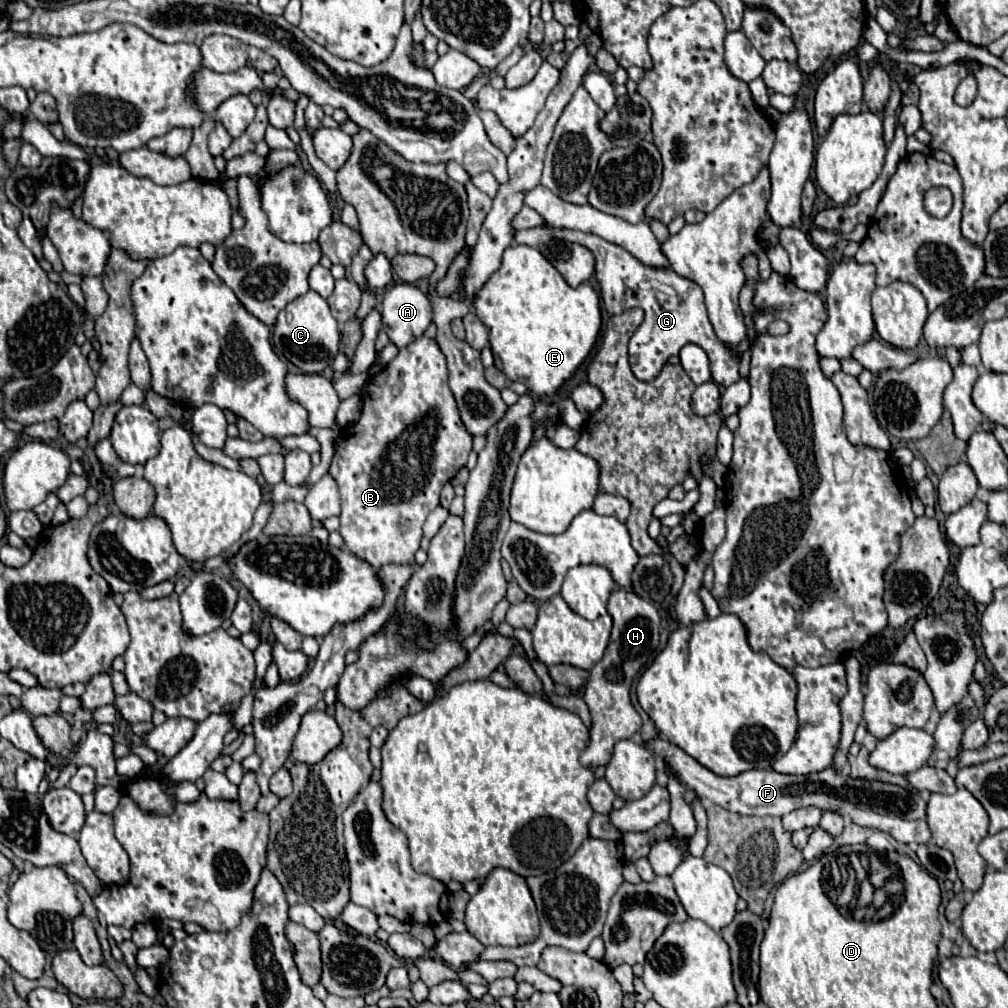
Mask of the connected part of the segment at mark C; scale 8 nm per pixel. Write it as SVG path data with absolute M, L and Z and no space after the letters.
M308 291L306 295L300 295L298 299L290 301L278 313L272 341L276 353L286 357L304 373L324 373L340 351L340 327L332 317L326 299L322 299L316 291Z

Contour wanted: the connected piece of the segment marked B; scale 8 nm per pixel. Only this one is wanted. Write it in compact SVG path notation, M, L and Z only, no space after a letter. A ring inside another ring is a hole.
M426 335L400 349L396 359L368 379L362 401L362 417L348 429L342 429L330 465L330 473L336 477L340 489L340 535L350 553L366 559L376 569L384 565L410 565L420 549L422 525L428 513L440 503L444 483L468 461L472 435L464 427L448 387L446 359L438 343Z

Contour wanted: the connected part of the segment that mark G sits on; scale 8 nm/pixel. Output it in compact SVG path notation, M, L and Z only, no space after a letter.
M538 225L532 229L520 229L514 231L514 241L538 247L540 243L546 243L550 239L562 239L572 241L588 247L596 257L596 279L600 285L604 307L610 315L620 315L622 311L630 307L642 307L646 317L644 323L636 329L634 337L630 339L630 365L634 375L640 381L652 381L656 373L660 373L660 367L664 361L668 361L672 355L678 355L680 349L688 343L694 343L702 347L710 359L712 379L714 383L722 387L730 387L740 379L738 375L738 363L736 357L728 357L728 349L720 345L718 337L714 335L712 323L708 319L706 307L704 307L704 295L702 289L680 275L676 275L672 269L654 269L642 265L636 257L632 257L626 249L620 245L614 245L610 241L604 241L602 237L596 237L592 233L582 233L576 229L558 229L550 225Z

